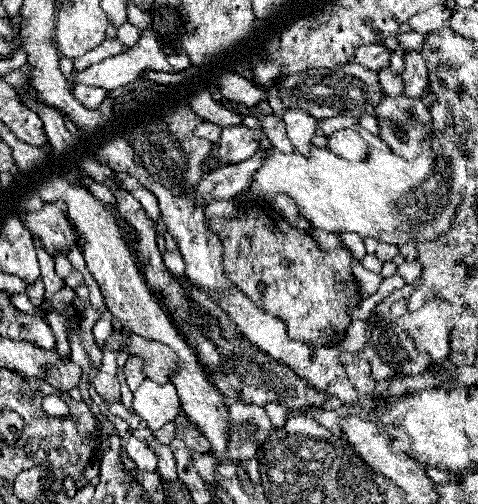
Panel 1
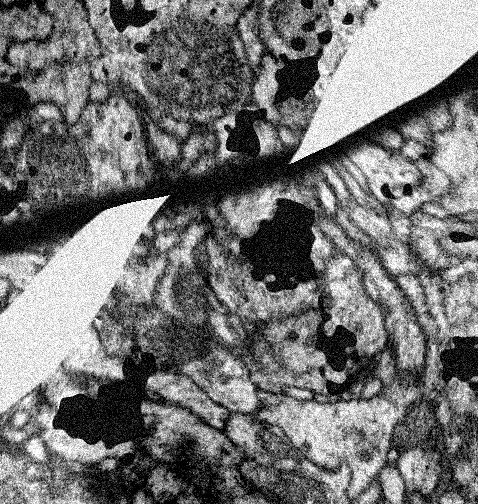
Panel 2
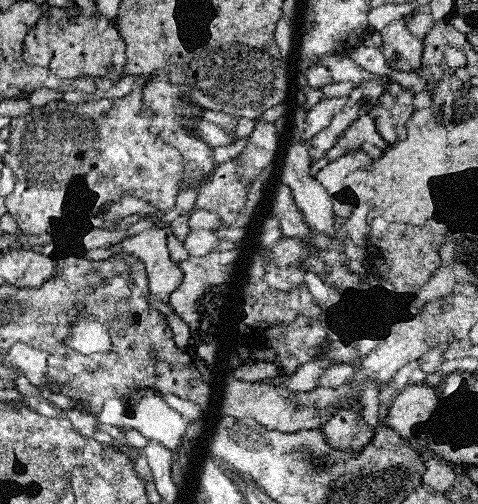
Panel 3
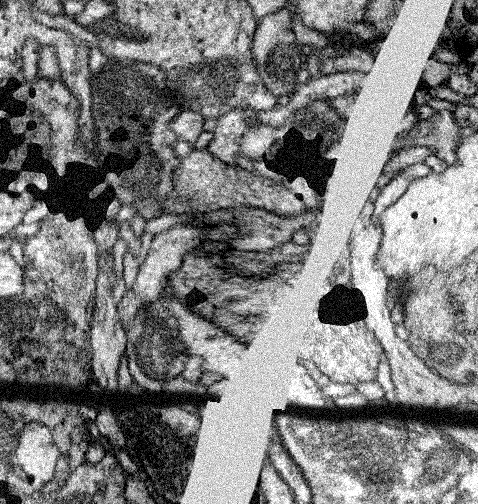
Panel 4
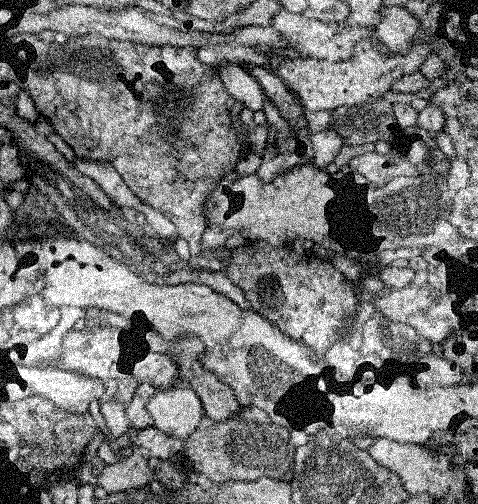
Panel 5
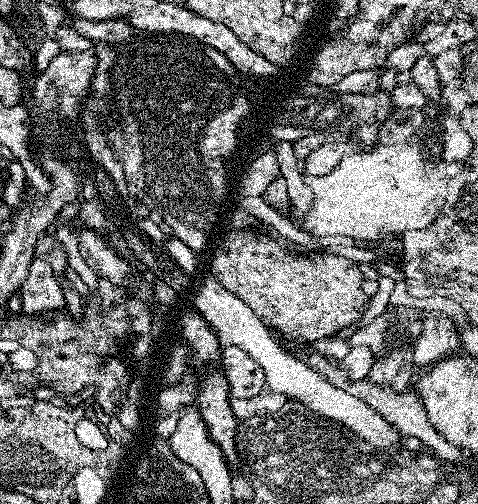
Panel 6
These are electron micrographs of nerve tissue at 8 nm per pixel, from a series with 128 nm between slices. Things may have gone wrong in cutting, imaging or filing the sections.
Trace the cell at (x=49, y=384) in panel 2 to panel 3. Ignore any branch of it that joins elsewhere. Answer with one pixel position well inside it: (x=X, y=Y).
(x=111, y=415)

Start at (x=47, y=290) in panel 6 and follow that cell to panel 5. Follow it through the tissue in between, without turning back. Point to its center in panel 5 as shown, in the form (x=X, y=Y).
(x=32, y=314)

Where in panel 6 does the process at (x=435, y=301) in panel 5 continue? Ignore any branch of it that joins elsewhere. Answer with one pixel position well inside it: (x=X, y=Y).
(x=438, y=341)

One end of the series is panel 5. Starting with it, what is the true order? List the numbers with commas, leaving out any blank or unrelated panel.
5, 1, 6, 4, 3, 2

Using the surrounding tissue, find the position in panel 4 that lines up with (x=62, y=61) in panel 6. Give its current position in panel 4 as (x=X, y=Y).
(x=37, y=61)

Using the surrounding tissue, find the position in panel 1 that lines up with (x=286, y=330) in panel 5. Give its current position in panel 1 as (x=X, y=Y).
(x=274, y=331)

